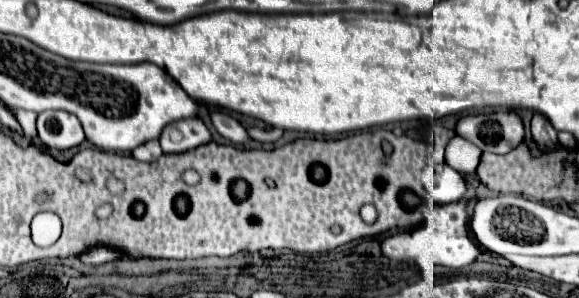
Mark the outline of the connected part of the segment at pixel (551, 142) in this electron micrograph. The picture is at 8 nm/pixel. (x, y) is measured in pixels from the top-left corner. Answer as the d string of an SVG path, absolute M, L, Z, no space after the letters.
M534 114L532 118L532 138L538 144L538 148L542 152L552 152L554 148L558 148L558 132L554 130L554 126L540 114Z

